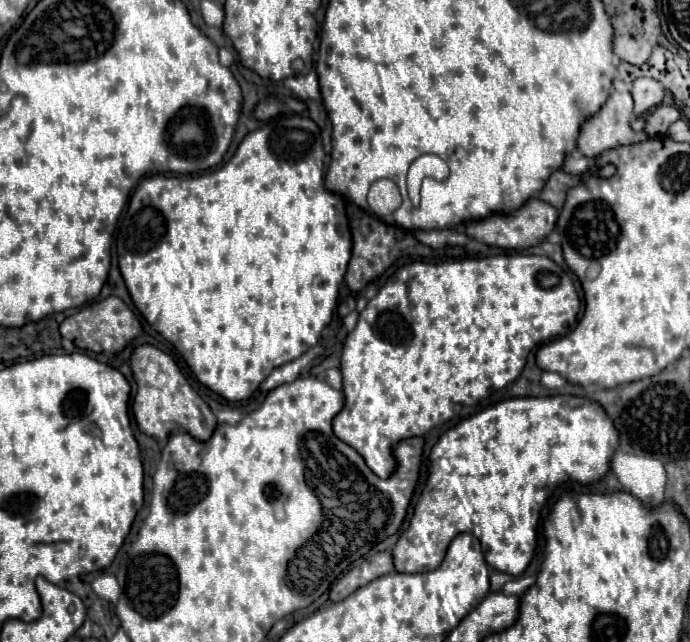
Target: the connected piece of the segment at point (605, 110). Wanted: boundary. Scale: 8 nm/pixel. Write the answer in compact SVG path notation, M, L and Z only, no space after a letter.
M612 90L604 106L582 122L576 142L578 150L588 158L596 158L604 150L638 142L640 134L630 128L632 114L634 102L630 92Z

